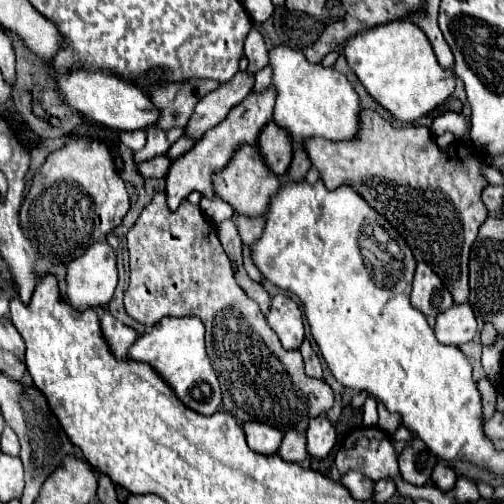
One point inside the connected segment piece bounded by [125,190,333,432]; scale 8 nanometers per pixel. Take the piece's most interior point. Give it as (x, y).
(260, 380)

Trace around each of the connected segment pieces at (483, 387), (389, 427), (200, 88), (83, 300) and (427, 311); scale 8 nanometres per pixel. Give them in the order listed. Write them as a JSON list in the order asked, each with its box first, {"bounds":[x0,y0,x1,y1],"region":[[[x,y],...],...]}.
[{"bounds":[477,378,495,420],"region":[[[483,378],[477,382],[477,388],[483,400],[483,420],[489,420],[495,412],[495,386],[487,378]]]},{"bounds":[379,404,401,434],"region":[[[379,404],[379,428],[381,430],[385,430],[385,432],[389,432],[389,434],[395,434],[395,430],[399,428],[399,422],[401,420],[397,420],[397,416],[393,416],[393,412],[389,412],[383,404]]]},{"bounds":[151,80,219,130],"region":[[[185,80],[167,86],[157,86],[151,92],[153,104],[161,110],[157,126],[165,130],[175,126],[185,126],[199,98],[203,98],[217,86],[219,86],[217,80]]]},{"bounds":[67,242,117,310],"region":[[[97,242],[89,246],[83,256],[79,256],[67,266],[67,298],[79,310],[105,306],[113,298],[115,286],[117,286],[117,258],[109,242]]]},{"bounds":[411,262,453,316],"region":[[[425,262],[417,264],[417,270],[413,276],[411,304],[419,308],[425,316],[437,316],[453,304],[449,290],[443,286],[439,276]]]}]

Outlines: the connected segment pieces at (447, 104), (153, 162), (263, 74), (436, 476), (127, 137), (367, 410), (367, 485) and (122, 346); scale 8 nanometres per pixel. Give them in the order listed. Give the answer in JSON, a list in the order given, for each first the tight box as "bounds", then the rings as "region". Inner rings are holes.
[{"bounds":[429,97,462,119],"region":[[[449,97],[442,105],[431,111],[429,113],[429,116],[432,119],[435,119],[437,116],[449,111],[461,113],[462,112],[461,102],[453,97]]]},{"bounds":[139,154,171,178],"region":[[[161,154],[161,156],[155,156],[155,158],[143,160],[139,164],[139,172],[145,178],[163,178],[169,172],[169,166],[171,166],[171,158],[167,154]]]},{"bounds":[255,64,273,92],"region":[[[269,64],[265,66],[265,68],[261,68],[261,72],[257,72],[255,74],[255,92],[261,92],[261,90],[265,90],[269,84],[271,84],[271,74],[273,72],[269,72]]]},{"bounds":[431,462,457,490],"region":[[[439,462],[437,468],[433,468],[431,480],[433,480],[433,484],[435,484],[437,488],[441,488],[441,490],[451,490],[451,488],[455,486],[455,482],[457,482],[457,474],[455,474],[455,470],[453,470],[451,466]]]},{"bounds":[121,130,147,150],"region":[[[133,130],[133,132],[123,132],[121,134],[121,142],[127,144],[133,150],[141,150],[145,146],[147,140],[147,132],[145,130]]]},{"bounds":[363,396,377,426],"region":[[[367,396],[363,404],[363,424],[365,426],[377,424],[377,400],[373,400],[373,396]]]},{"bounds":[341,472,375,500],"region":[[[349,472],[349,474],[345,474],[341,478],[341,484],[349,488],[349,492],[351,492],[351,496],[355,500],[371,500],[373,498],[373,486],[375,486],[375,482],[371,482],[361,472]]]},{"bounds":[99,312,139,358],"region":[[[99,312],[101,316],[101,328],[103,328],[103,334],[105,334],[105,340],[107,344],[111,346],[111,352],[117,356],[117,358],[127,358],[127,352],[129,348],[135,344],[135,340],[139,338],[139,334],[125,326],[123,322],[119,322],[115,316],[111,316],[109,312]]]}]

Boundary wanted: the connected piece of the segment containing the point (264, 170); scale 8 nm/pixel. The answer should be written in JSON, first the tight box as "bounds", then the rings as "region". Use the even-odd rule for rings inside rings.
{"bounds":[213,144,279,216],"region":[[[241,144],[237,148],[237,154],[233,154],[233,160],[229,160],[229,164],[215,176],[213,188],[219,198],[223,198],[225,202],[229,202],[233,206],[235,212],[241,212],[245,216],[263,216],[267,212],[271,196],[279,188],[279,178],[265,164],[257,144],[253,144],[253,146]]]}

